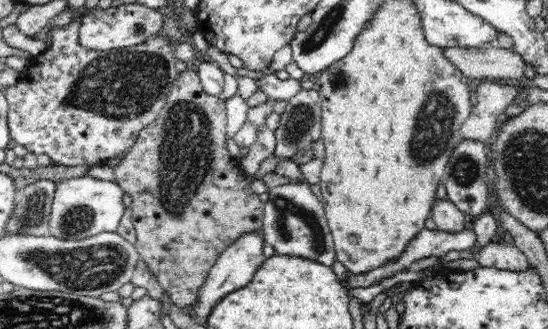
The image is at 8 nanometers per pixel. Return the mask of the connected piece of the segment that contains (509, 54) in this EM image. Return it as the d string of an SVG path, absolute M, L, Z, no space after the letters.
M497 44L485 47L441 48L444 57L466 77L472 79L520 79L526 62L514 48L500 48Z

